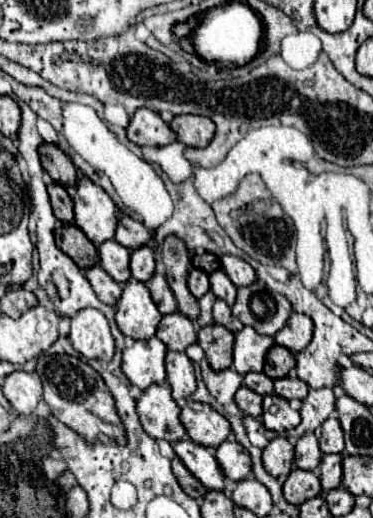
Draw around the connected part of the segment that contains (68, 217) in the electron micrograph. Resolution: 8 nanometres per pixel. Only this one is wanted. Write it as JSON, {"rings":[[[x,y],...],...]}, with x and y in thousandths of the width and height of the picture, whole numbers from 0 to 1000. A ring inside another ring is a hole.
{"rings":[[[134,353],[129,376],[134,376],[150,423],[161,423],[166,431],[193,431],[198,427],[198,388],[182,376],[182,369],[150,353]]]}

